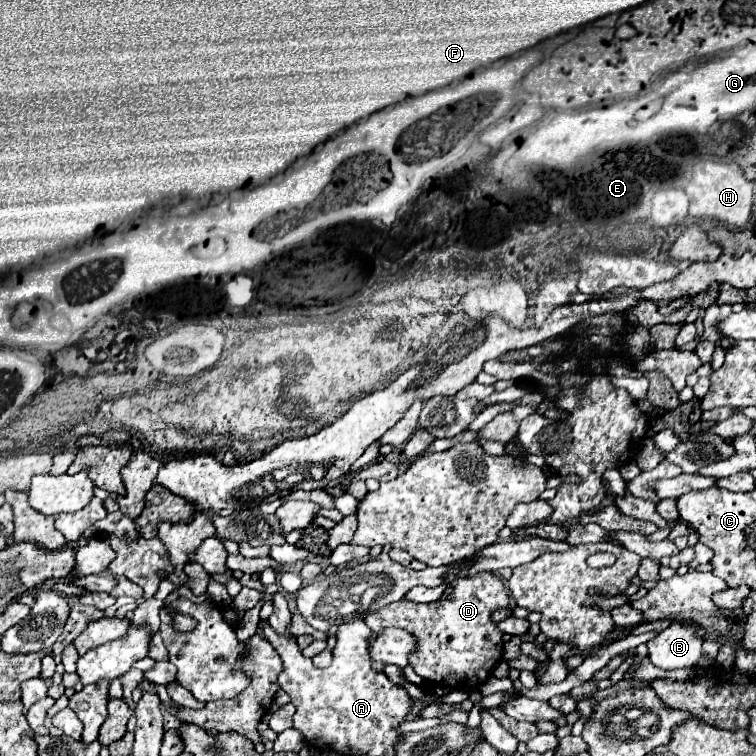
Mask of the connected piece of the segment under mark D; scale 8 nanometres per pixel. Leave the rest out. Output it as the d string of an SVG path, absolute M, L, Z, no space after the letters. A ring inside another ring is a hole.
M480 572L470 578L454 580L440 600L430 604L394 602L364 618L379 634L384 628L404 628L418 638L418 650L410 656L410 666L418 676L448 688L470 690L486 682L504 654L500 628L492 620L492 612L508 606L508 590L492 572Z

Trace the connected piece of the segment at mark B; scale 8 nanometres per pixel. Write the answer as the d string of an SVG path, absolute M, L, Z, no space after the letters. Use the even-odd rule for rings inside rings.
M672 622L666 630L646 642L648 658L662 670L688 670L702 656L702 636L684 622Z

